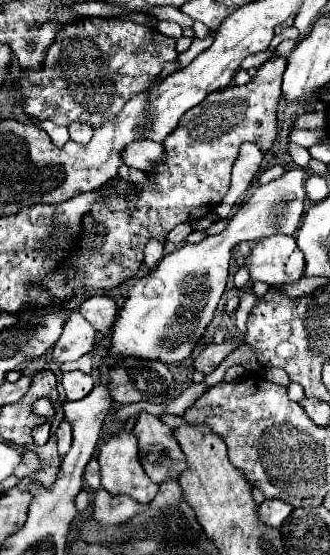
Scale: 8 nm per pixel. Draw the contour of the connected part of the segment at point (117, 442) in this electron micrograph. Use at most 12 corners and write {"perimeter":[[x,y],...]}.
{"perimeter":[[117,425],[99,449],[107,493],[149,503],[159,487],[139,463],[137,439]]}

